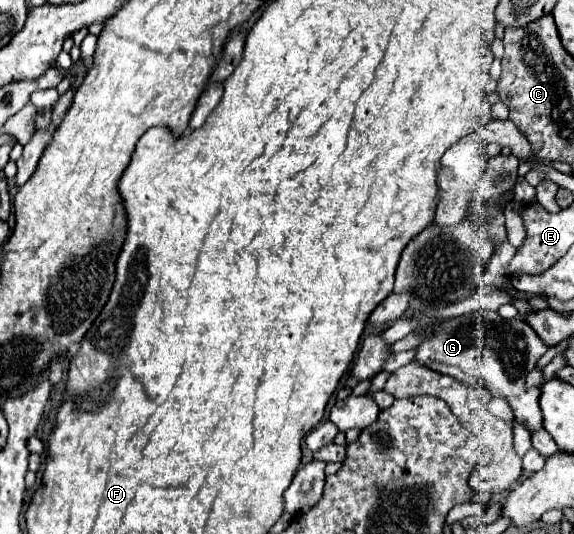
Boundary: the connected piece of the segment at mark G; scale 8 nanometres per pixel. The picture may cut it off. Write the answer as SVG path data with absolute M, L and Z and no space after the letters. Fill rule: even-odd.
M477 310L477 314L457 316L445 320L439 326L433 326L433 336L431 340L419 344L415 362L435 372L459 378L471 386L491 388L495 396L505 396L515 412L515 420L533 434L539 428L543 428L543 416L539 410L541 390L525 388L525 378L545 352L547 346L543 344L543 340L519 316L505 320L497 312ZM475 322L477 322L477 340L475 340Z

